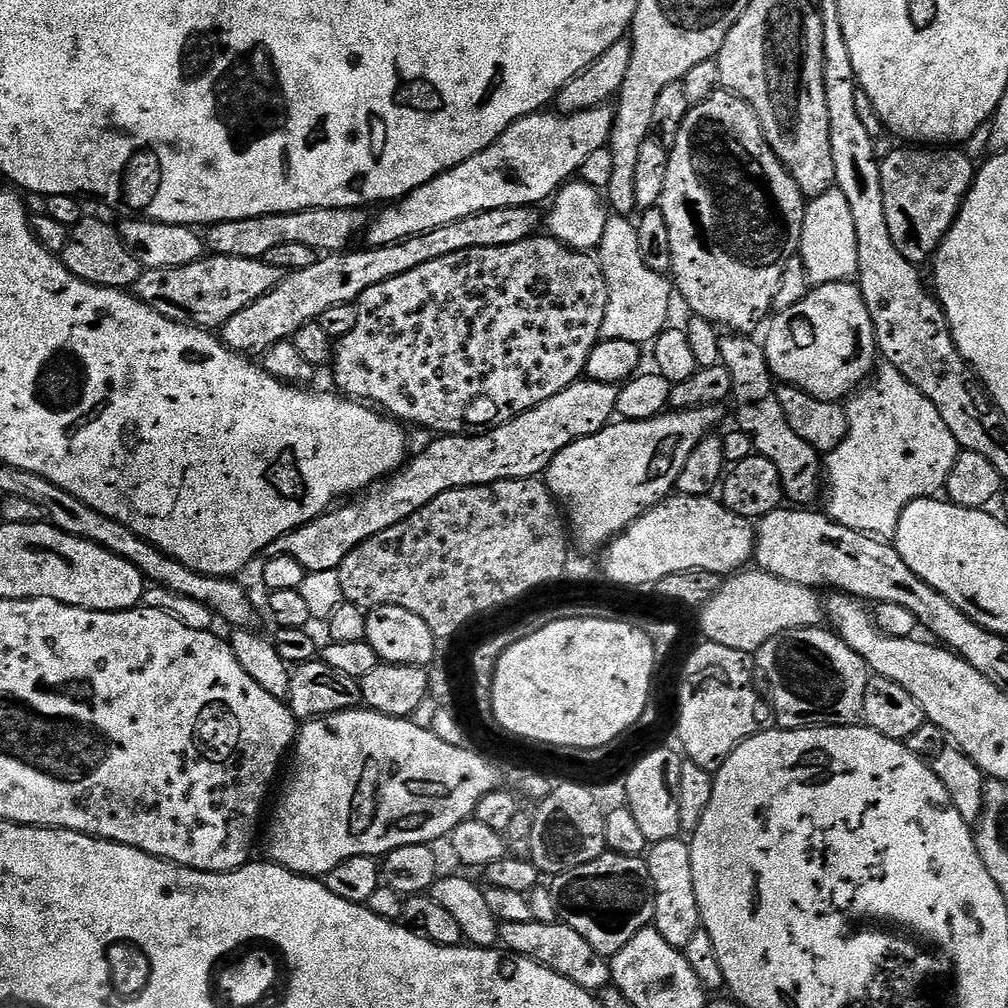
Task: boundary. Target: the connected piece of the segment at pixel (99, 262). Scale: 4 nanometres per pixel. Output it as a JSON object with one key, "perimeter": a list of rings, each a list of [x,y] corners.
{"perimeter":[[[92,214],[85,215],[71,228],[62,259],[70,274],[103,288],[135,289],[138,278],[145,272],[136,255],[120,237],[119,227],[115,223],[107,224]]]}

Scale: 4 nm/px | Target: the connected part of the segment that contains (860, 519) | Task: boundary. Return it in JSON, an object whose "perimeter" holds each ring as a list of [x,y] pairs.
{"perimeter":[[[891,366],[882,368],[847,401],[848,433],[842,446],[827,453],[826,514],[850,530],[877,538],[892,538],[898,530],[902,510],[906,510],[910,502],[935,497],[939,493],[936,491],[947,485],[950,470],[954,470],[954,462],[962,449],[954,434],[950,434],[950,426],[942,422],[942,414],[938,414],[934,402],[930,402],[930,398],[919,392],[898,370]]]}

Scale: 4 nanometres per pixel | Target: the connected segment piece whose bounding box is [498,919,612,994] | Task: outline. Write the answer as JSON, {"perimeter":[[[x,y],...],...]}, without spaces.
{"perimeter":[[[559,919],[554,922],[506,922],[500,924],[499,941],[501,945],[511,952],[513,956],[520,956],[523,960],[533,960],[541,964],[546,970],[554,974],[562,974],[574,986],[587,992],[598,994],[612,984],[612,965],[609,957],[598,954],[578,930],[570,930]]]}

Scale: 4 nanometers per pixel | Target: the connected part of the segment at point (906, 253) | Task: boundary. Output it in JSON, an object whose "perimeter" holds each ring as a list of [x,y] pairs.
{"perimeter":[[[900,146],[897,152],[880,160],[880,177],[882,178],[882,198],[886,202],[886,226],[890,226],[890,238],[894,238],[894,246],[911,264],[917,266],[931,261],[936,255],[944,235],[952,229],[956,215],[964,205],[964,198],[972,189],[974,164],[966,153],[952,146]]]}

